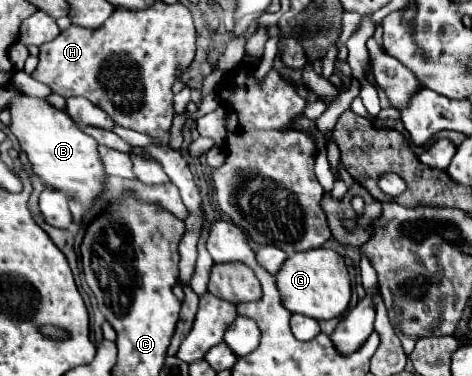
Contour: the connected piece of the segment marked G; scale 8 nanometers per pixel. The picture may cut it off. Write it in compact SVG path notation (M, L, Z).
M309 249L303 253L295 253L285 259L283 267L275 275L283 305L289 313L301 313L307 317L313 317L317 321L321 319L335 319L341 317L351 299L351 281L345 267L345 261L339 253L331 249Z

